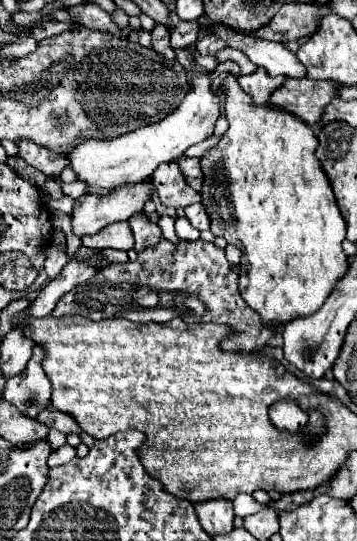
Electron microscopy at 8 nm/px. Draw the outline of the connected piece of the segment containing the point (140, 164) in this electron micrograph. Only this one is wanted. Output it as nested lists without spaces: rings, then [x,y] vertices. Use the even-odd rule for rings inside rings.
[[[195,73],[191,81],[191,91],[185,95],[183,103],[171,115],[167,115],[159,123],[145,125],[117,139],[85,139],[71,153],[67,153],[69,169],[75,171],[77,181],[83,181],[89,187],[117,189],[121,185],[137,185],[151,177],[161,163],[179,159],[185,153],[185,149],[207,139],[213,133],[217,117],[219,105],[211,93],[209,73]]]

